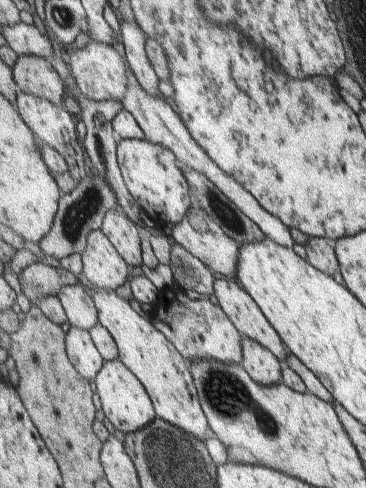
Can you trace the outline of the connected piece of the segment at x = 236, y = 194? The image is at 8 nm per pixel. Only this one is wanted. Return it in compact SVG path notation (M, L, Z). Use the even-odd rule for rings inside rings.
M131 68L128 95L123 102L123 108L135 116L141 128L145 131L147 140L169 147L176 154L181 165L207 176L211 182L214 182L225 193L225 196L228 196L246 215L249 215L261 227L261 230L268 238L271 238L271 240L274 240L281 246L294 248L295 240L293 240L293 234L289 230L290 226L287 226L278 216L264 209L251 192L215 163L209 156L209 153L193 138L181 114L177 114L171 107L171 104L168 104L163 99L157 99L145 91Z

